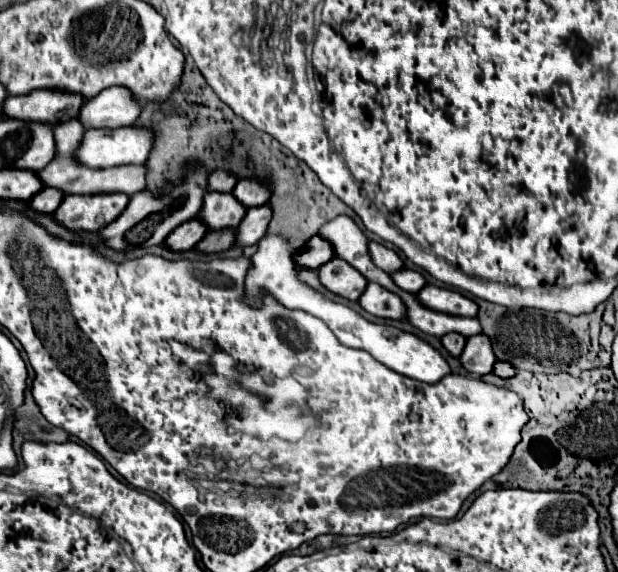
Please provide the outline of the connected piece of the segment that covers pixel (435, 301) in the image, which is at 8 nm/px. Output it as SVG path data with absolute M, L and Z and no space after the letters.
M426 285L426 287L422 287L422 291L416 293L416 299L426 309L446 313L446 315L476 317L476 313L478 313L478 305L472 299L468 299L468 297L456 293L456 291L444 289L444 287Z

